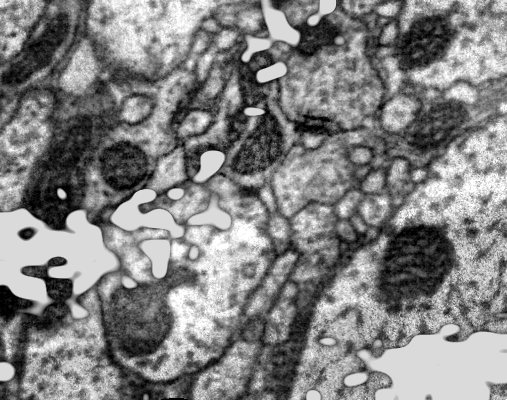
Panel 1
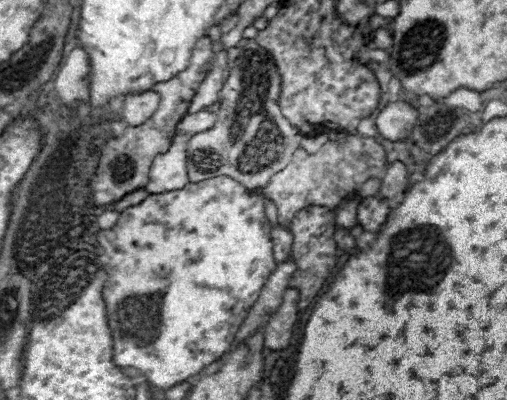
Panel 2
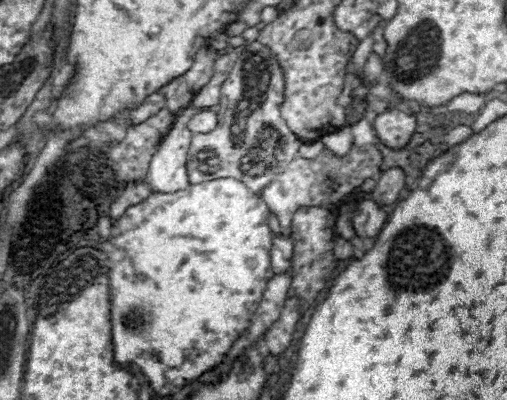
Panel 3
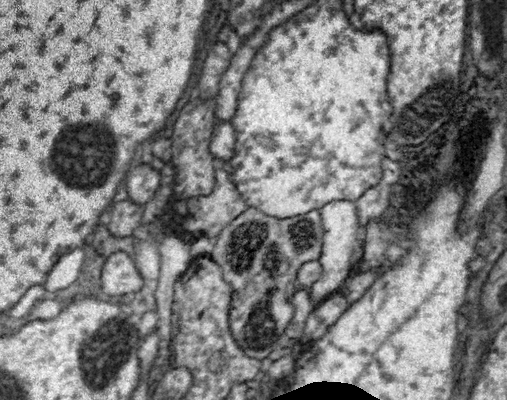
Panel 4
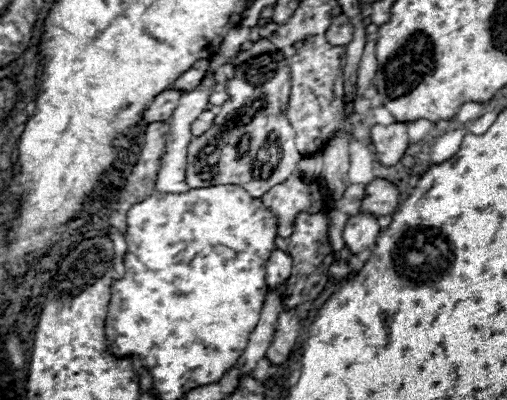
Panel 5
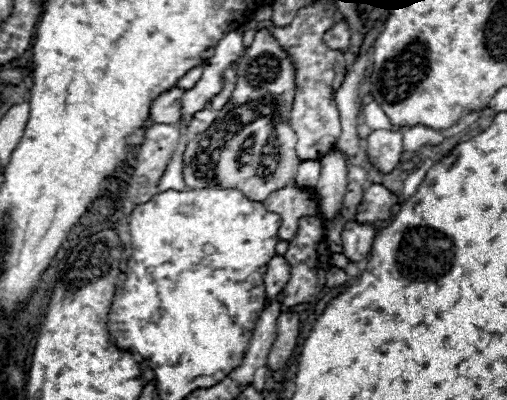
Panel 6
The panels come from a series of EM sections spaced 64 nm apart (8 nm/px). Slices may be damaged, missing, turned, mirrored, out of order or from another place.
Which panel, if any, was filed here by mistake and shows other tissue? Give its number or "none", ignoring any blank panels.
none

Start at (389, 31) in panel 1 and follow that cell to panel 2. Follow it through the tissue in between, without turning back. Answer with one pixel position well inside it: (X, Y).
(383, 40)

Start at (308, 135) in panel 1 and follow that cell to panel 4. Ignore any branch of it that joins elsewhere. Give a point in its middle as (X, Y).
(201, 247)

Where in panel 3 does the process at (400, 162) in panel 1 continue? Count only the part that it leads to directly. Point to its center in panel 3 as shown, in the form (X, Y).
(392, 181)

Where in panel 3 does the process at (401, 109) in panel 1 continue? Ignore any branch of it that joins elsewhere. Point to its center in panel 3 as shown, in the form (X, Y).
(395, 128)

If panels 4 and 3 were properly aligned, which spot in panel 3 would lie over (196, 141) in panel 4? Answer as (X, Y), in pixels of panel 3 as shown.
(306, 263)

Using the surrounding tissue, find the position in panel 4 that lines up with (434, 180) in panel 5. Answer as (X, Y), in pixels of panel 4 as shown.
(75, 233)

